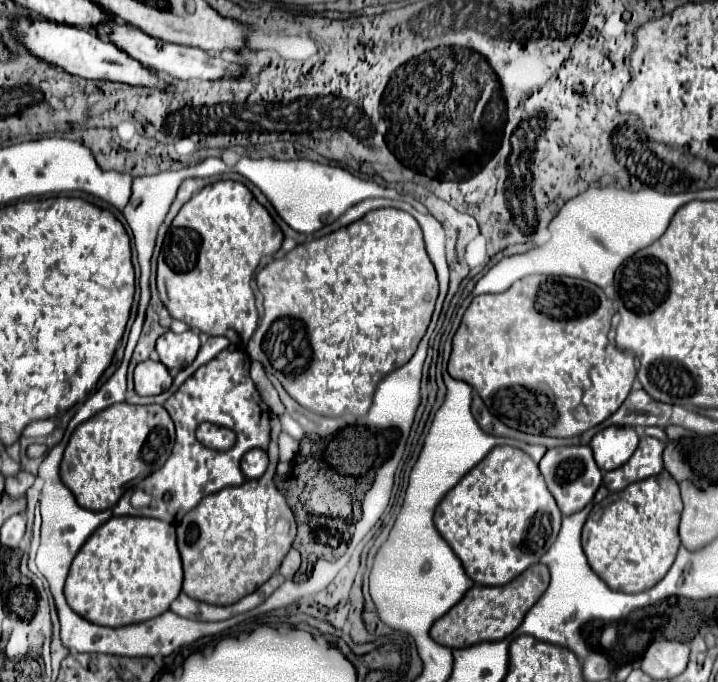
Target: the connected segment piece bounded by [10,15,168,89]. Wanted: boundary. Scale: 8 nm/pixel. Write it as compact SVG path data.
M18 15L12 21L12 37L34 57L60 67L62 71L70 75L78 75L84 79L108 79L108 81L120 81L128 85L144 85L152 89L166 89L168 83L158 79L154 73L150 73L144 65L130 59L124 51L120 51L114 43L98 39L94 33L86 29L78 29L74 25L66 23L54 23L44 17L34 15Z

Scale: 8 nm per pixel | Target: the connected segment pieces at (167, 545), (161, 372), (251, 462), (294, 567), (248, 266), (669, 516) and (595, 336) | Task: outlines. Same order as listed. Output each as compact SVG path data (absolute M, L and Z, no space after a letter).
M112 517L104 525L100 525L74 557L64 587L68 605L80 617L106 627L122 627L158 617L164 611L168 611L170 603L178 597L180 591L182 591L182 561L176 547L174 525L150 517Z
M142 361L134 369L134 385L138 395L160 395L170 389L172 375L160 361Z
M262 449L248 451L242 457L240 467L242 467L242 475L246 475L246 479L258 479L264 475L264 471L268 467L268 453Z
M290 549L288 555L284 557L282 565L280 565L280 573L282 573L286 579L290 579L290 577L294 577L294 573L298 571L298 567L300 567L300 553L298 553L296 549Z
M218 181L196 193L176 215L158 257L158 279L166 283L170 315L206 335L222 335L238 347L246 347L258 325L256 299L250 287L252 273L262 257L274 255L282 247L282 229L270 213L254 199L250 189L238 181Z
M662 471L660 475L648 477L644 481L636 481L628 485L624 491L610 493L598 505L594 505L582 529L582 547L590 567L614 591L640 593L654 587L668 573L668 569L676 559L676 551L680 547L680 537L678 537L680 513L682 513L680 489L668 471Z
M530 275L530 277L520 279L518 283L514 283L504 293L498 293L498 295L478 295L478 297L472 299L472 303L466 309L466 313L462 317L462 323L460 323L456 335L454 335L454 341L452 341L452 355L450 355L450 361L448 361L448 373L454 379L460 379L460 381L466 381L468 385L472 385L478 391L478 395L482 397L482 401L486 403L486 407L490 409L490 413L494 417L498 417L504 425L512 427L512 429L518 429L518 431L524 431L524 433L532 433L532 435L548 435L548 437L576 437L576 435L582 435L584 431L600 425L604 419L608 419L612 413L616 413L616 409L628 397L628 393L632 389L632 381L636 379L634 355L624 353L622 349L610 345L610 341L608 341L612 315L614 315L612 301L594 283L588 283L584 279L574 279L574 277Z

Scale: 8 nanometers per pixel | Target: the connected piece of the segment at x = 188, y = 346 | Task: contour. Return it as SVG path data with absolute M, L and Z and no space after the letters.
M192 329L184 333L172 333L166 331L162 339L156 343L156 351L160 355L160 361L170 369L170 371L180 371L188 367L200 349L200 335Z

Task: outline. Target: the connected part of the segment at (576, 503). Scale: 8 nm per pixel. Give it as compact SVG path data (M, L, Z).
M572 445L572 447L554 447L548 449L540 461L540 471L546 479L550 493L554 495L560 511L564 515L572 515L584 509L596 495L598 487L602 485L602 471L594 461L590 445Z

